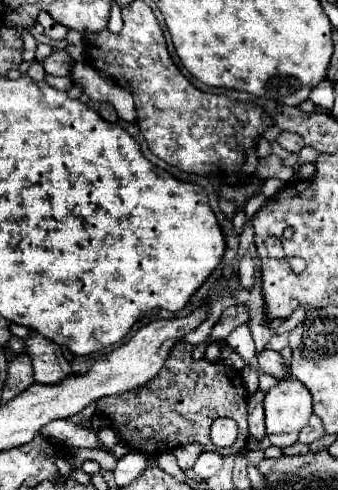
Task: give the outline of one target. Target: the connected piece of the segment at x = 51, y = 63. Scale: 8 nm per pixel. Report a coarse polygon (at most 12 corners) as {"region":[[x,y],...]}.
{"region":[[55,50],[43,60],[51,76],[69,76],[69,54]]}

